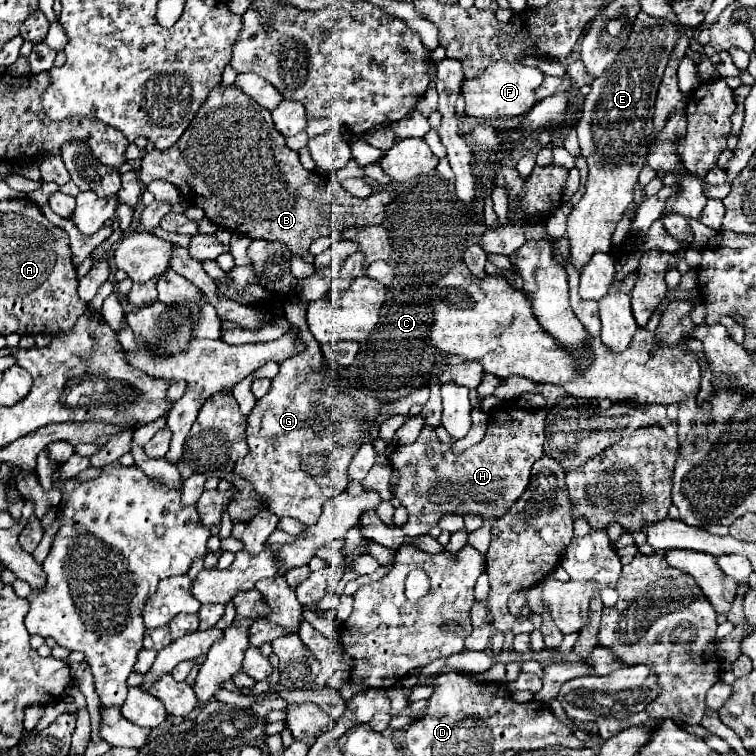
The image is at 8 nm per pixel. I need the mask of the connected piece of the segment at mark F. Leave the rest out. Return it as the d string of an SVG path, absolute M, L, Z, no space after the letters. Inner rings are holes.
M497 61L491 63L477 79L467 79L461 87L465 97L465 115L479 121L487 119L509 119L525 115L533 107L533 91L541 85L543 73L537 67L527 67L521 63Z

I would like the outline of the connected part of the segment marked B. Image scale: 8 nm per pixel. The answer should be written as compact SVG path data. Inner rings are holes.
M219 83L209 93L209 99L197 111L197 119L193 119L193 127L181 135L181 139L165 149L153 149L141 159L139 179L143 185L149 185L155 179L163 179L173 183L181 197L197 205L205 211L205 215L221 229L229 229L231 233L249 235L253 239L267 239L285 243L293 255L303 257L309 253L309 247L319 237L325 237L333 231L341 231L341 227L351 225L381 225L385 219L385 207L395 199L395 191L375 191L373 195L359 199L347 193L335 177L325 177L319 171L303 169L297 151L291 151L285 145L285 137L273 127L271 113L261 105L253 103L237 85Z

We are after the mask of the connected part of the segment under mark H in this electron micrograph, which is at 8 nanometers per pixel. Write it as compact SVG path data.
M539 383L535 393L545 399L543 407L523 397L501 403L489 413L491 417L485 439L463 453L453 453L451 445L441 443L435 427L423 427L415 443L395 445L391 449L389 463L399 475L393 493L409 513L409 519L403 525L405 533L421 535L425 533L425 527L435 527L441 515L449 511L457 515L471 513L481 515L483 519L497 519L511 509L511 505L527 489L533 463L543 457L545 419L549 409L553 409L561 399L569 397L563 387L549 383Z

